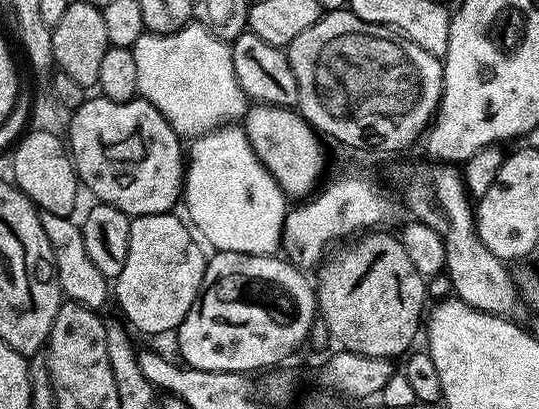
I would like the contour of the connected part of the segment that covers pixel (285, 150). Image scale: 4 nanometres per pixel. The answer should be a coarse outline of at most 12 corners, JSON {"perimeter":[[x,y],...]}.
{"perimeter":[[256,103],[241,127],[284,196],[320,187],[324,141],[298,111]]}

